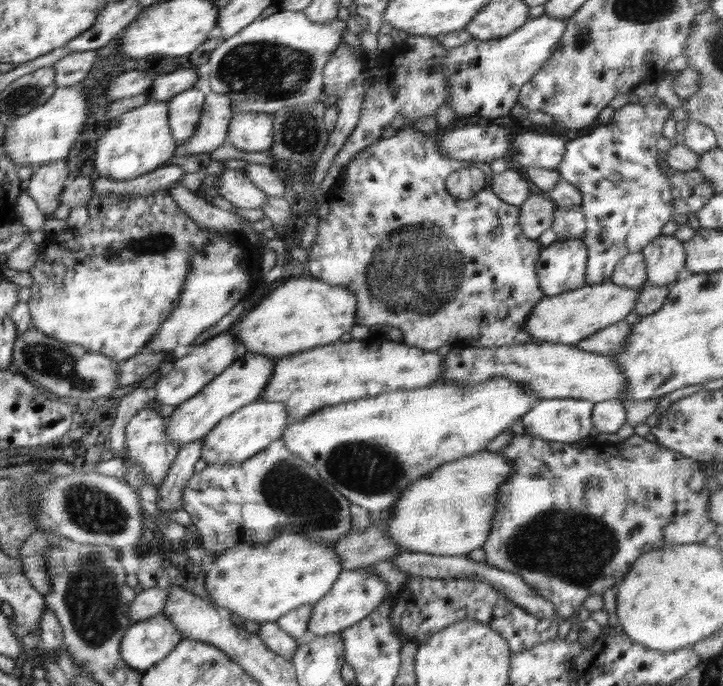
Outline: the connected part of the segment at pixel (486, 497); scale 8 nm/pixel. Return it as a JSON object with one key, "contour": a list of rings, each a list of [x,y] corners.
{"contour":[[[484,448],[452,460],[412,482],[392,508],[384,531],[404,552],[434,555],[466,555],[482,549],[492,530],[500,486],[513,476],[512,462],[502,453]]]}

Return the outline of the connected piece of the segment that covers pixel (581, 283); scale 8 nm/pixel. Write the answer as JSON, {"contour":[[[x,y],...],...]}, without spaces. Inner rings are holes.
{"contour":[[[566,239],[549,244],[540,250],[536,260],[539,288],[546,297],[556,297],[587,286],[588,249],[581,239]]]}

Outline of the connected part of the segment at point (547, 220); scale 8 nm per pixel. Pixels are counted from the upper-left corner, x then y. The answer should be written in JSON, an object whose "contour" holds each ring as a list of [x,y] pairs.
{"contour":[[[532,191],[519,206],[519,221],[524,235],[528,239],[538,239],[542,232],[550,229],[557,207],[548,193]]]}

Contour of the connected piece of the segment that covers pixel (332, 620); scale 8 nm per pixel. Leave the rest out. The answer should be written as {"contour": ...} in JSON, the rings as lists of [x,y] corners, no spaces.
{"contour":[[[373,566],[343,570],[332,585],[331,592],[324,594],[315,605],[312,605],[307,637],[324,636],[350,628],[380,606],[386,594],[389,594],[388,585],[376,575],[376,569]]]}

